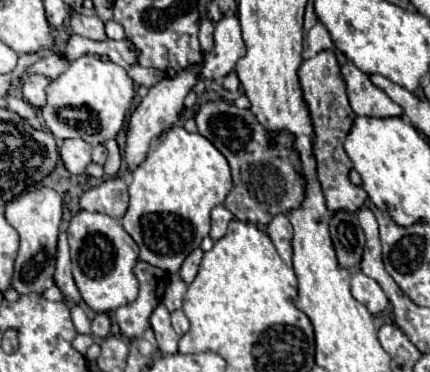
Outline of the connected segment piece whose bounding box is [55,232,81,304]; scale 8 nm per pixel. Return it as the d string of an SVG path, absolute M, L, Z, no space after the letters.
M59 234L59 246L57 246L57 270L55 270L55 284L67 294L69 302L77 304L79 302L79 292L71 274L71 258L69 258L69 244L67 244L67 234Z

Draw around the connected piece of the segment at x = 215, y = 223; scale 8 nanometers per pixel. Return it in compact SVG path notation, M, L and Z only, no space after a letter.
M215 206L215 208L211 210L211 234L209 234L209 236L211 236L213 240L223 238L225 232L227 232L227 224L229 224L231 220L237 220L231 210L227 210L225 206Z

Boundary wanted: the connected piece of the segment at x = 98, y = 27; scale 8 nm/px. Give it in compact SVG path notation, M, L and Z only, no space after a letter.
M71 12L71 28L73 28L75 34L89 38L89 40L97 40L97 42L109 40L107 34L105 34L103 22L97 16L83 16L83 14L77 14L77 12Z

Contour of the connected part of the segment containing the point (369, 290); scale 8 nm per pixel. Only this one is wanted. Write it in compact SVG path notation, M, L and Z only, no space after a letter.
M357 270L353 276L351 276L351 294L355 300L359 300L361 304L365 304L365 308L371 312L371 314L379 314L387 308L389 300L385 296L385 292L381 290L381 286L365 276L361 270Z

